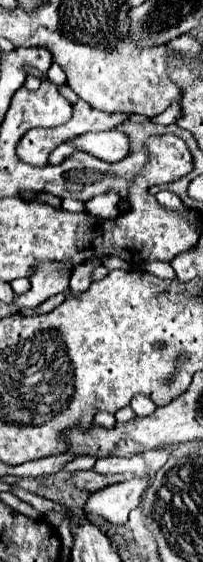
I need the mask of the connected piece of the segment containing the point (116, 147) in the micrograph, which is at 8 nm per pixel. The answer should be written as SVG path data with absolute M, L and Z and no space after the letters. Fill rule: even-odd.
M111 129L100 133L85 133L77 135L68 141L79 151L85 151L93 157L99 157L103 161L121 161L127 155L127 135ZM81 141L81 145L79 145Z

